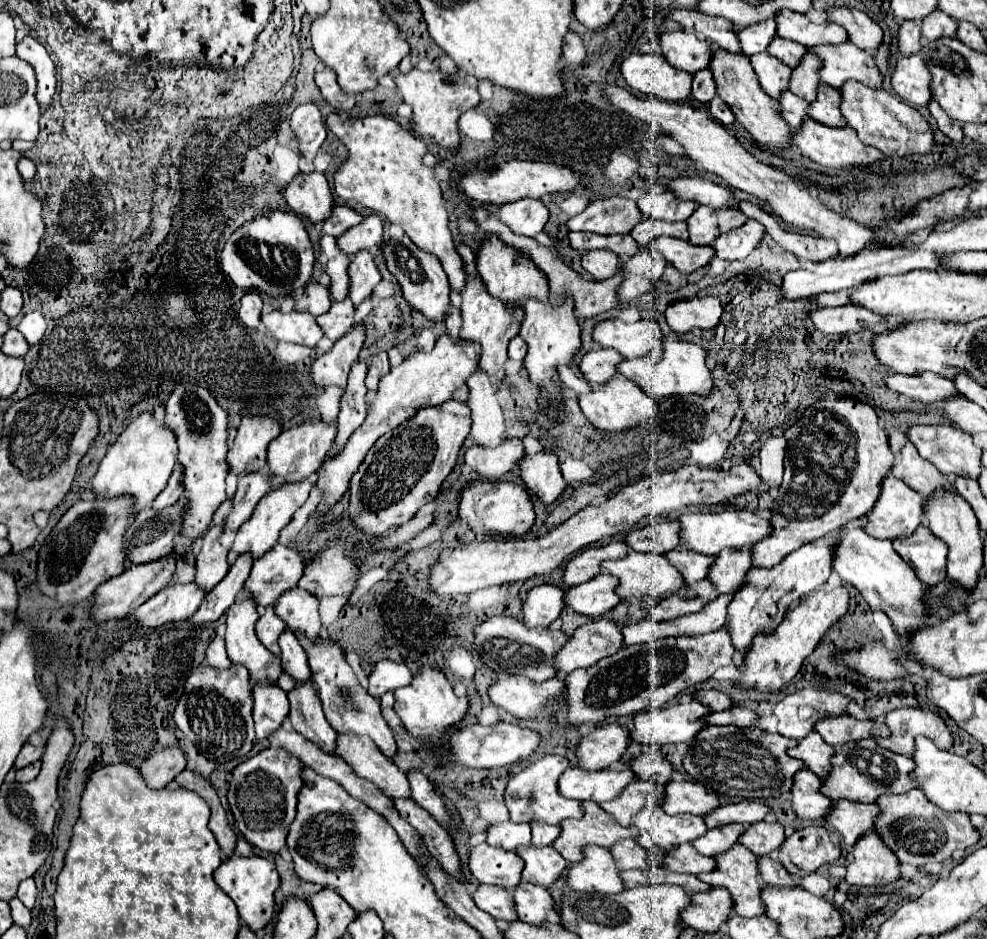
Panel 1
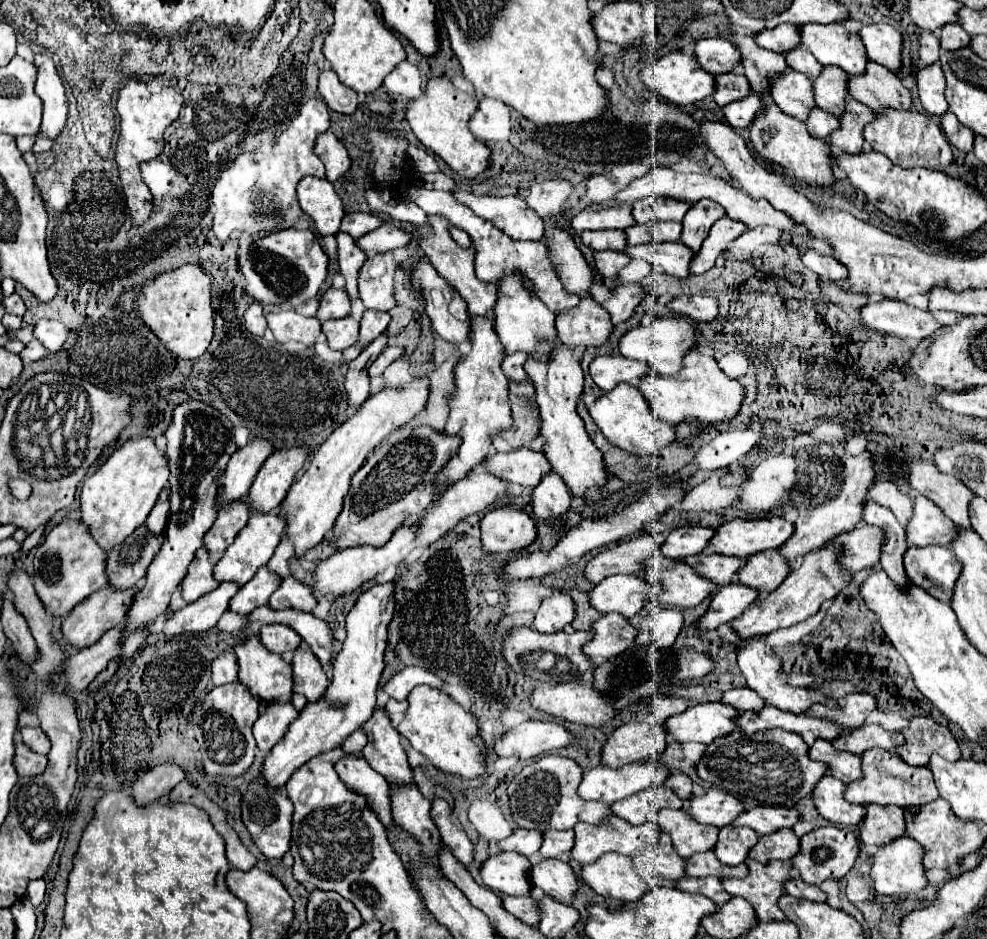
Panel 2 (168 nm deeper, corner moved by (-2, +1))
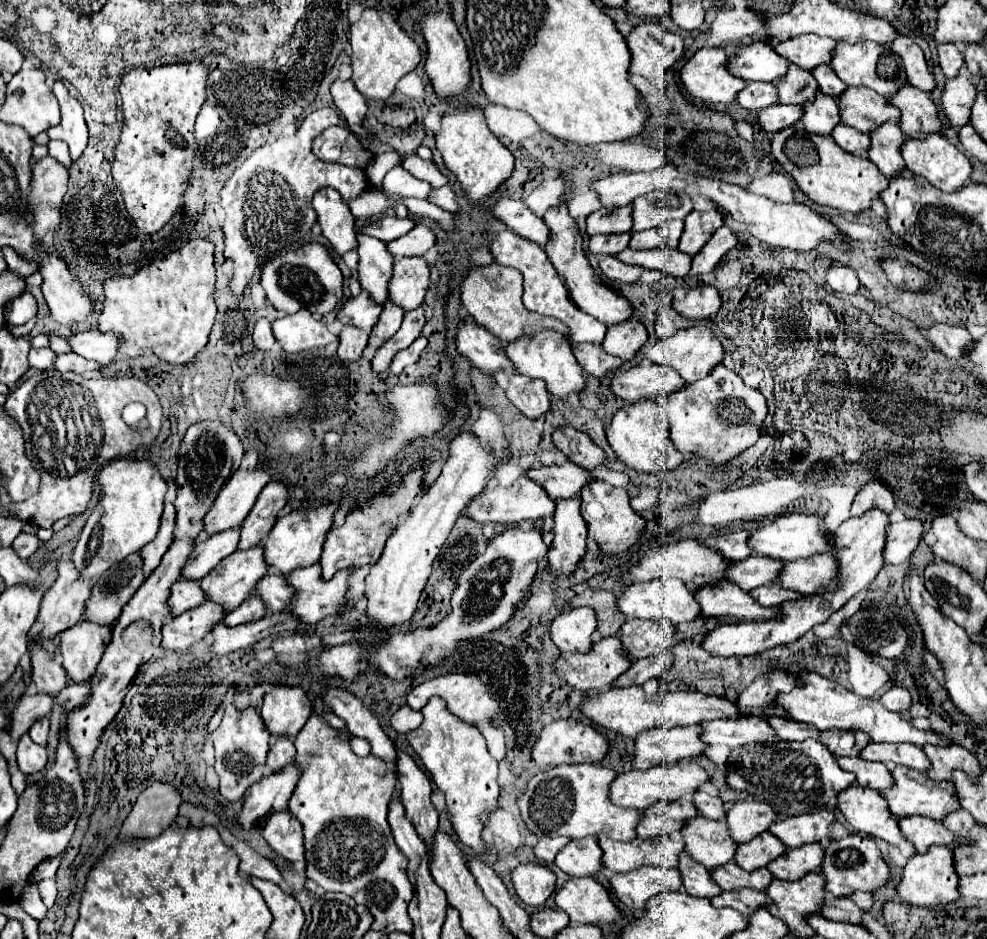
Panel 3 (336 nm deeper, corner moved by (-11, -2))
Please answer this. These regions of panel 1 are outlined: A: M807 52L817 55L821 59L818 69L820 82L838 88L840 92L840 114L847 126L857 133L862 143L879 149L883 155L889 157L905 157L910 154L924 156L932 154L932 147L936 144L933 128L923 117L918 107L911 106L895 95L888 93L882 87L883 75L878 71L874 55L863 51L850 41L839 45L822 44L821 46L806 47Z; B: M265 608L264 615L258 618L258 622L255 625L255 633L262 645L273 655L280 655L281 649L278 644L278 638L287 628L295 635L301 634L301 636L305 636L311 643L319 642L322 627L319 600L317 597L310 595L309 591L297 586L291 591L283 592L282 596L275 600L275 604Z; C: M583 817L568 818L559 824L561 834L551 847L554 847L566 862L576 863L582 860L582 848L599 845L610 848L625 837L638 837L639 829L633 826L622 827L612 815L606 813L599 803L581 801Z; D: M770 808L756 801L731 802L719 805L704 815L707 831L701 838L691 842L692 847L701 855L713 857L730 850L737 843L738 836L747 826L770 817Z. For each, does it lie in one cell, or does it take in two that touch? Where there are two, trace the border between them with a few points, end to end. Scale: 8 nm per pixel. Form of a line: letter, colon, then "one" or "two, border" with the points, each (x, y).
A: two, border (839, 88), (847, 79), (857, 79), (868, 86), (881, 88)
B: two, border (275, 604), (274, 613), (287, 627)
C: one
D: two, border (746, 826), (738, 822), (728, 822), (724, 825), (707, 829)

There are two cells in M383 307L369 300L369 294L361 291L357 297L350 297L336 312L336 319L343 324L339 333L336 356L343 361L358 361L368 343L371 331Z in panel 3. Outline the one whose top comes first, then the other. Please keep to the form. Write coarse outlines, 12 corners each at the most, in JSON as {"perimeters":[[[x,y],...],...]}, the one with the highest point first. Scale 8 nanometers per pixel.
{"perimeters":[[[361,291],[336,312],[344,325],[370,332],[383,307]],[[344,325],[336,356],[358,361],[368,343],[368,332]]]}

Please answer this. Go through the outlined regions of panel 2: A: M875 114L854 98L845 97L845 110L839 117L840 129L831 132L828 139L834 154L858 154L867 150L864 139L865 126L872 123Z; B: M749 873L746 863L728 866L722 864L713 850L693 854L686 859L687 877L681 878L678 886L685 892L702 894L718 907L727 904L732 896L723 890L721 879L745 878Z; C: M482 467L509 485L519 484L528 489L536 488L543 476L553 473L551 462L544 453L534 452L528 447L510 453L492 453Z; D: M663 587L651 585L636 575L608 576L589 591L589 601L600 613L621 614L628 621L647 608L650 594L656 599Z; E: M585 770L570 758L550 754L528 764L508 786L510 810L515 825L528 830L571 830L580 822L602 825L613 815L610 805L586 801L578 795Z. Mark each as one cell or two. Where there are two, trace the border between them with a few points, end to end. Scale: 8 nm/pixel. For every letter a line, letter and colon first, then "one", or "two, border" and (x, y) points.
A: one
B: two, border (687, 877), (706, 878), (715, 876), (720, 879)
C: one
D: one
E: one

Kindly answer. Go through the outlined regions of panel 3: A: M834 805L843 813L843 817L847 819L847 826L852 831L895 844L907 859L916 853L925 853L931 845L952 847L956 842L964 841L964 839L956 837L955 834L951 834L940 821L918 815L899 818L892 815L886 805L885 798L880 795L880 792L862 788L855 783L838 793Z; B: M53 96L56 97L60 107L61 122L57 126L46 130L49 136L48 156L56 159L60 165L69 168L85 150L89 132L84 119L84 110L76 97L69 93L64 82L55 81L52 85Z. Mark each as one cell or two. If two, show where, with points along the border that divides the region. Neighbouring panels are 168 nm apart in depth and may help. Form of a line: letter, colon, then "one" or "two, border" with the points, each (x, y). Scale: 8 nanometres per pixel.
A: two, border (898, 818), (896, 823), (899, 832), (916, 852)
B: two, border (51, 140), (62, 140), (66, 144), (72, 160)

